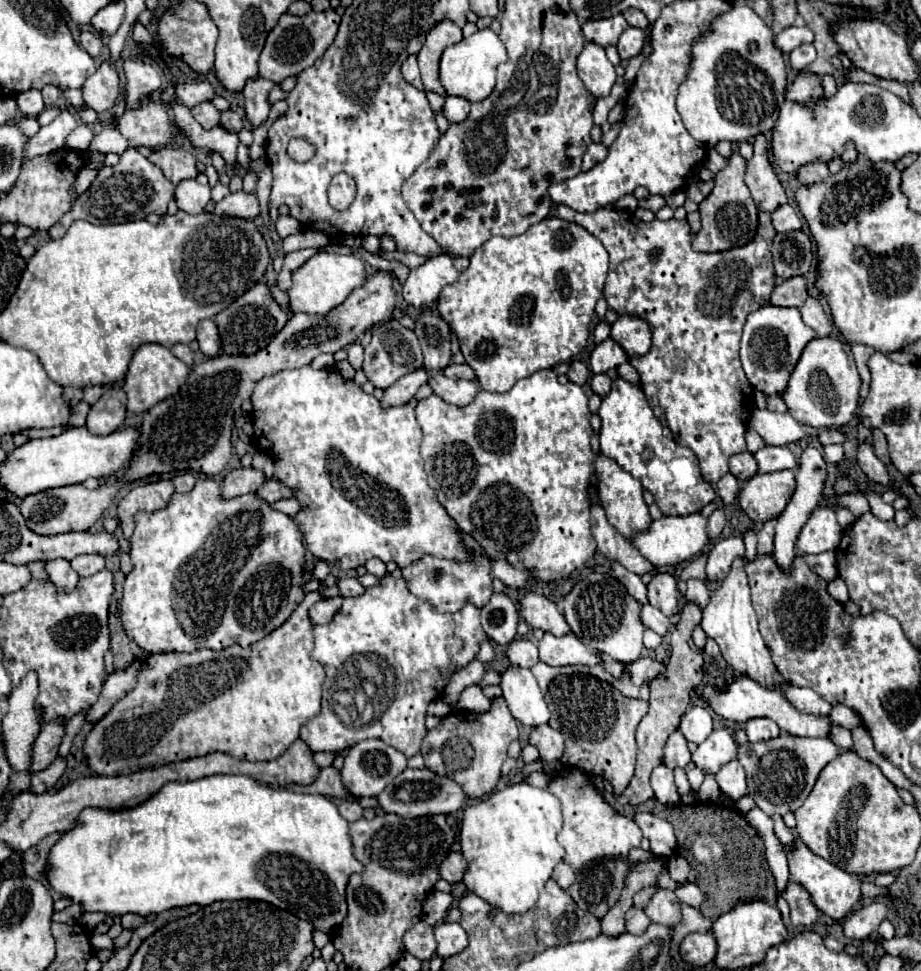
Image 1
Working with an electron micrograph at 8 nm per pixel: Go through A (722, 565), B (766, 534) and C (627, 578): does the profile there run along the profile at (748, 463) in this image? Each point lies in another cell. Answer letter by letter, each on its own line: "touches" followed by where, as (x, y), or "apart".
A: apart
B: apart
C: apart

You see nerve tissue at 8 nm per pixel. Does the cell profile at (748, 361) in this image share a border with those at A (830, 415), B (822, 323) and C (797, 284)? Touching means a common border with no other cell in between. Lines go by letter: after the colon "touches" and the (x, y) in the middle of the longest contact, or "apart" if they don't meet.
A: touches (796, 364)
B: touches (806, 323)
C: touches (783, 306)

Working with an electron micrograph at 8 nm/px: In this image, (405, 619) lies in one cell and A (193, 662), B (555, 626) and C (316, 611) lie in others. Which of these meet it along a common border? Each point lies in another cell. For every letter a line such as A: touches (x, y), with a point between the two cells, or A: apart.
A: touches (321, 685)
B: apart
C: touches (332, 616)

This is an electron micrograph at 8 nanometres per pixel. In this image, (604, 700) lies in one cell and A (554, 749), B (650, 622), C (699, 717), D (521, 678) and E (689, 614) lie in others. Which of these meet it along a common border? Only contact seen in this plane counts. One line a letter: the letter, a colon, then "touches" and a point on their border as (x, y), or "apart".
A: touches (562, 737)
B: apart
C: apart
D: touches (547, 706)
E: touches (636, 750)

